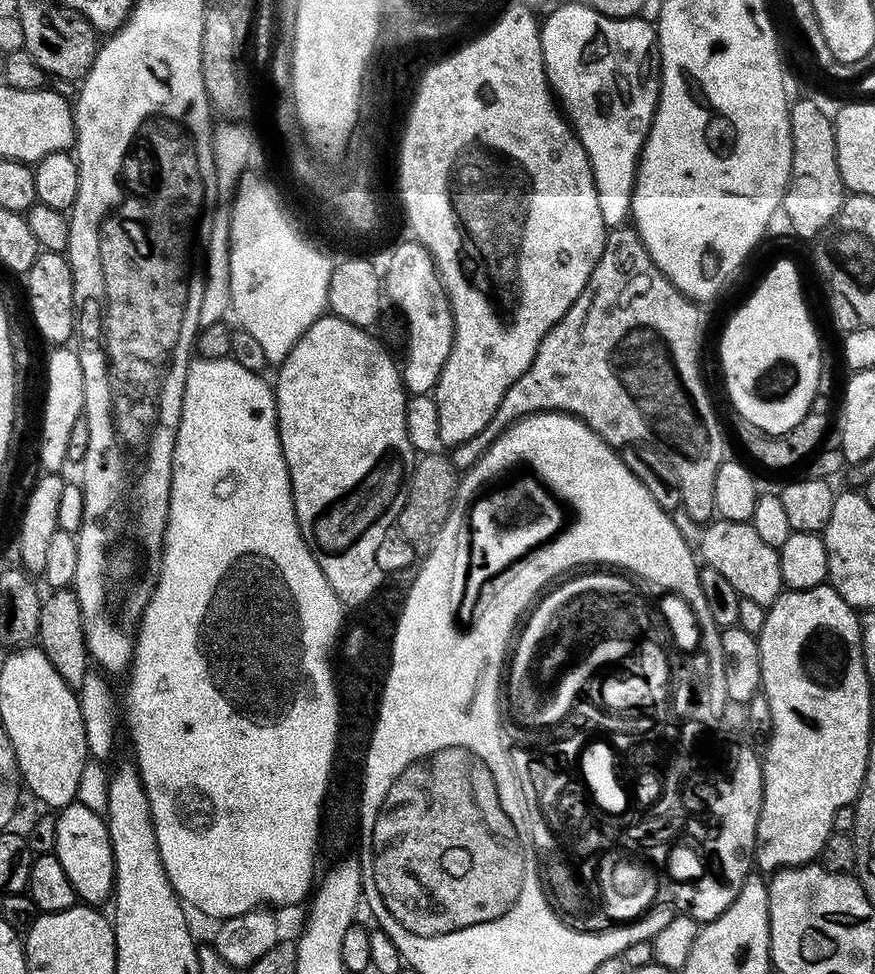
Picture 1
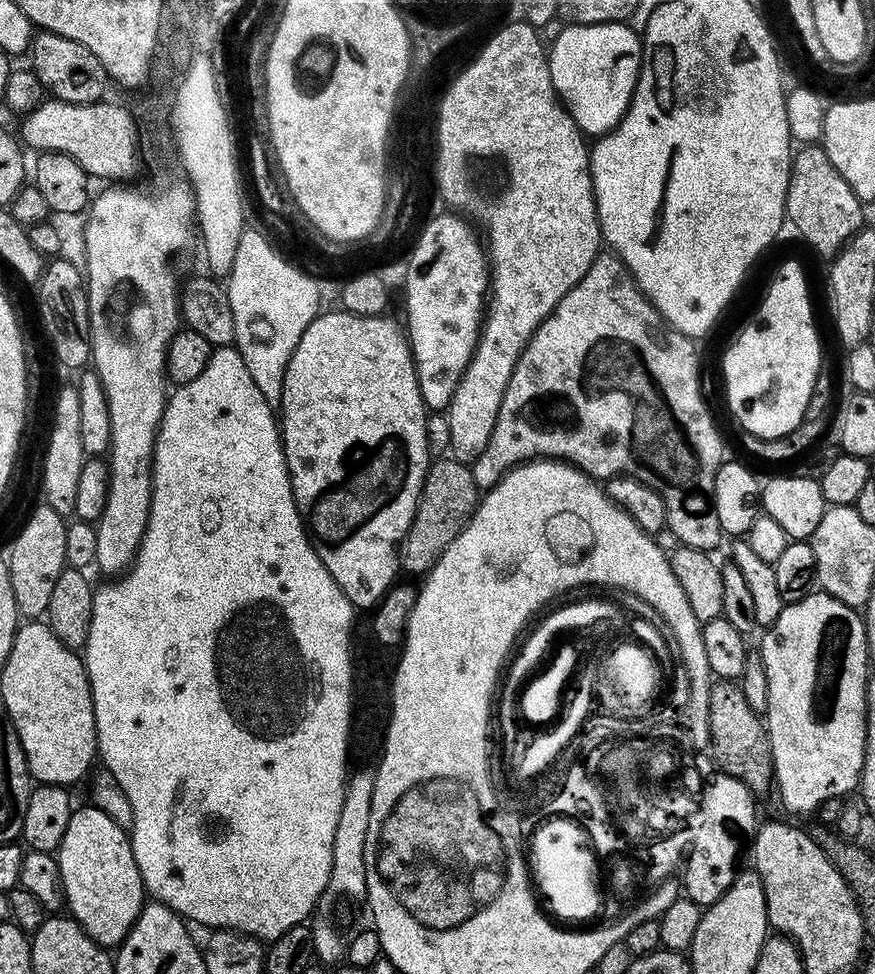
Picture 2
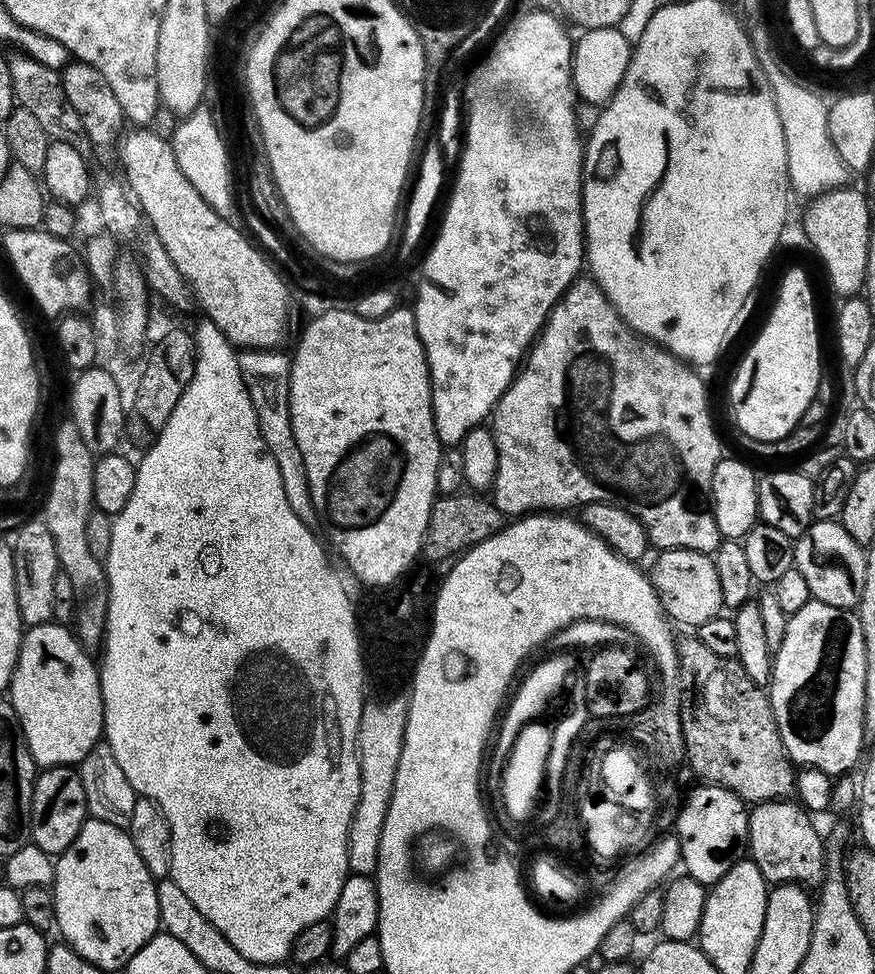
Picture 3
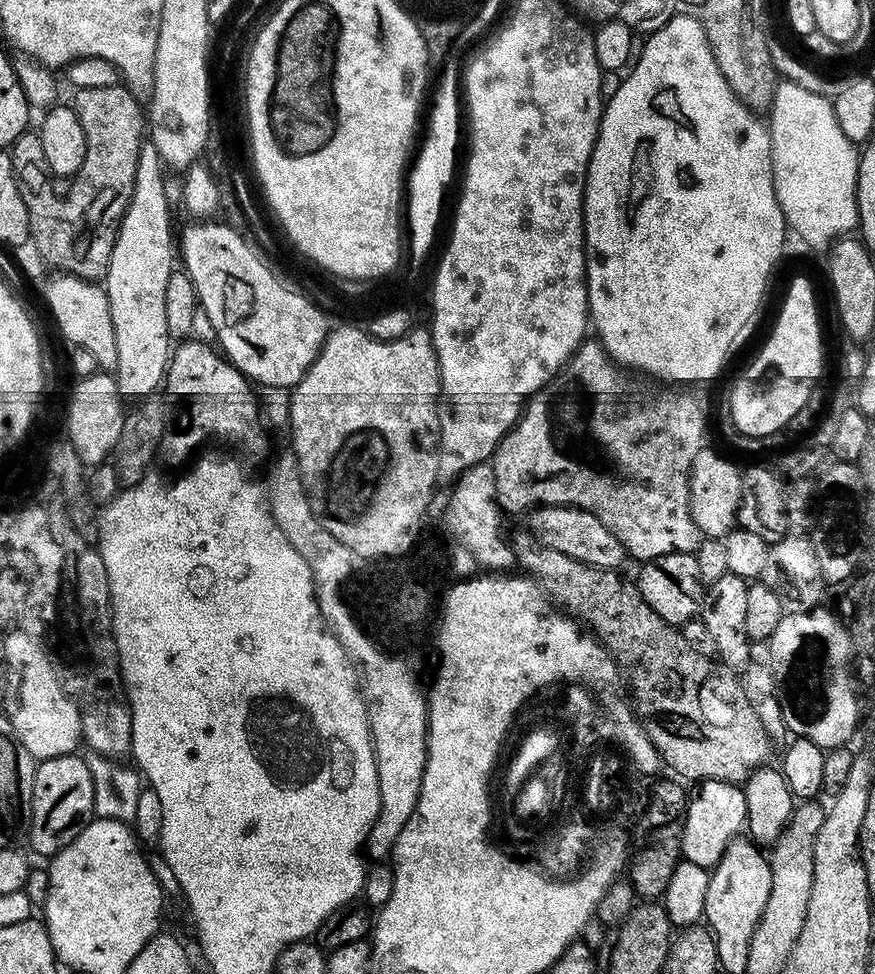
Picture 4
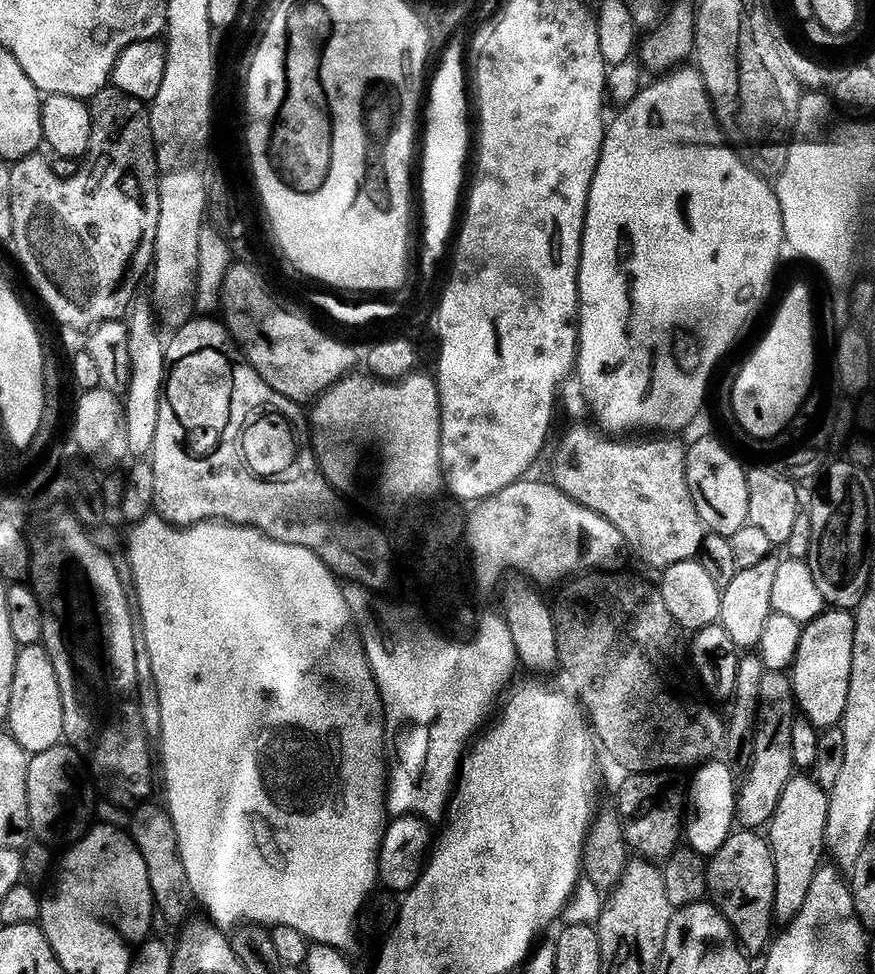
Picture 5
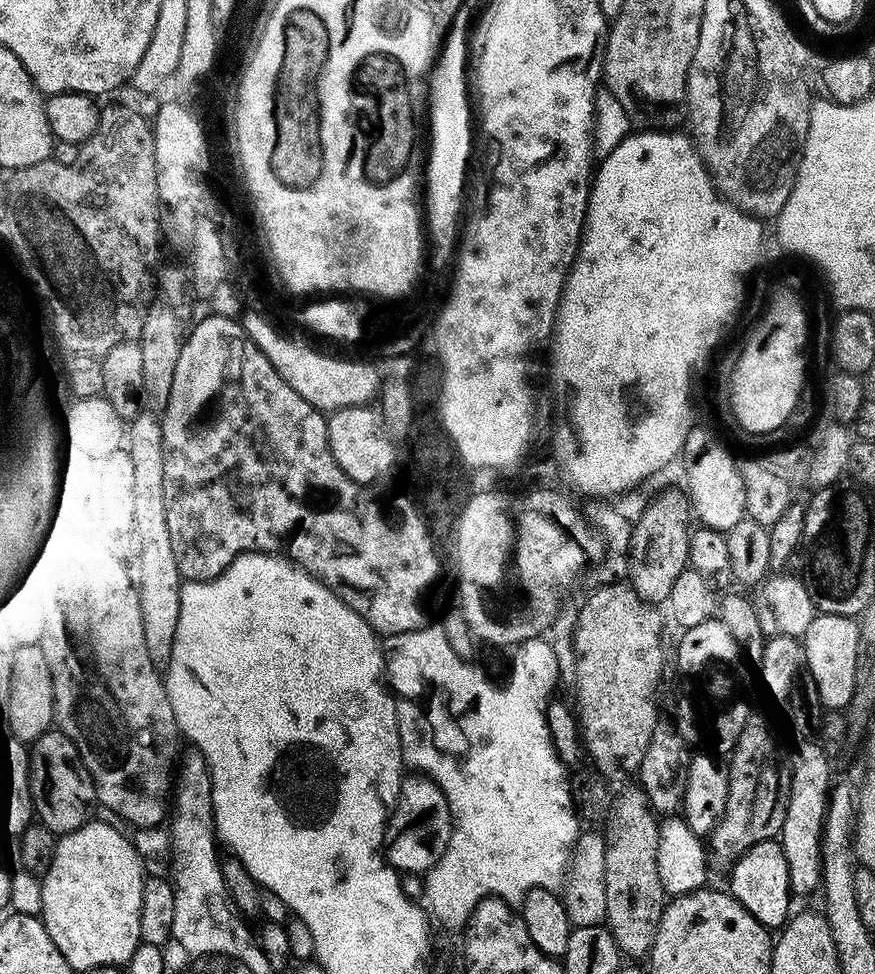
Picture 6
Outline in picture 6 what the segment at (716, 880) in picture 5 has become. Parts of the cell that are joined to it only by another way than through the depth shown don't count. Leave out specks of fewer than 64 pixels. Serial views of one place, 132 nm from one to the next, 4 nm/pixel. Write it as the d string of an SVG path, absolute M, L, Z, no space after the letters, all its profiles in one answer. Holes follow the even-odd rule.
M773 838L766 842L758 842L758 846L750 846L746 854L742 854L730 869L732 877L726 885L727 891L758 922L762 922L769 930L779 930L789 919L788 907L794 903L792 887L790 886L790 866L786 866L786 854L782 854L779 839Z

